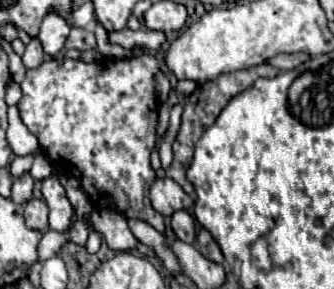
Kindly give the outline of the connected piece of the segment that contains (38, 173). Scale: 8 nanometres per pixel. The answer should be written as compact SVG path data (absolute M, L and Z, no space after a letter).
M35 154L35 162L33 162L33 168L31 168L31 176L37 178L37 180L43 180L43 178L47 178L51 172L53 172L51 162L49 162L43 154Z

